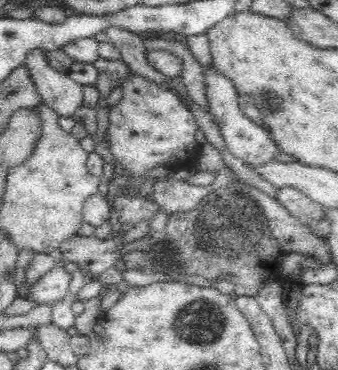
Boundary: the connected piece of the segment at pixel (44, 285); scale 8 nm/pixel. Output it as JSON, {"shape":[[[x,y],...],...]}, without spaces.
{"shape":[[[65,261],[57,262],[49,272],[38,278],[32,284],[26,299],[33,300],[39,305],[61,300],[67,294],[71,282],[71,273],[65,270],[65,263]]]}

